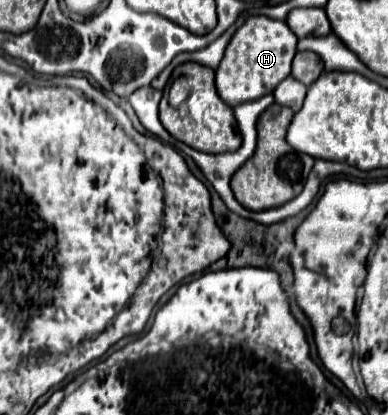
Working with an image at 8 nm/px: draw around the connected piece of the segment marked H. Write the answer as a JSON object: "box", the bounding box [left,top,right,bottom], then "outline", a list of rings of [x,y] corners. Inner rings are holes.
{"box":[215,16,297,108],"outline":[[[251,16],[231,38],[225,56],[217,68],[215,84],[217,92],[235,108],[243,102],[257,100],[265,94],[271,94],[281,80],[291,74],[291,60],[297,52],[297,36],[289,30],[283,20],[271,20],[267,16]]]}

